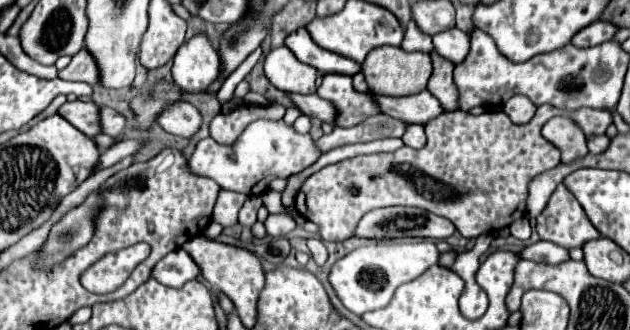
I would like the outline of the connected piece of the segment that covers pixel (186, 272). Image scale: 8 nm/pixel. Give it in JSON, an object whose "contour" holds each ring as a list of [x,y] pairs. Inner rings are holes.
{"contour":[[[175,250],[167,254],[167,258],[159,260],[159,264],[151,270],[151,278],[169,288],[183,288],[185,282],[197,278],[199,266],[191,260],[185,250]]]}

